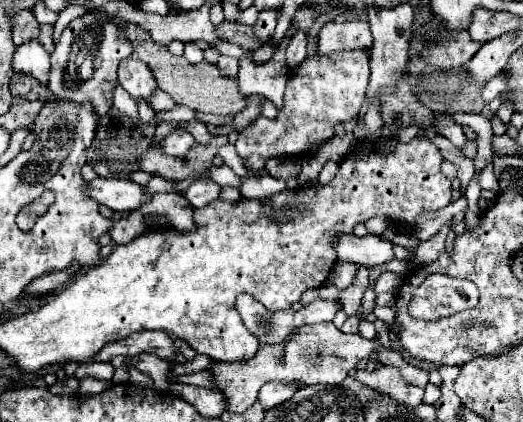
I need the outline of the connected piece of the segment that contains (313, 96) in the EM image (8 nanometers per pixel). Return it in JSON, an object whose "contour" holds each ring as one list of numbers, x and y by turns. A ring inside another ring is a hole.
{"contour":[[350,50,344,54,328,54,328,56,312,56,306,58,296,76,288,78,284,108,278,112,276,120,268,120,260,116,254,124,244,128,236,140,238,154,246,160,248,168,262,170,268,158,282,156,308,156,312,154,324,140,334,136,334,126,352,120,358,116,366,88,368,88,368,52,366,50]]}

